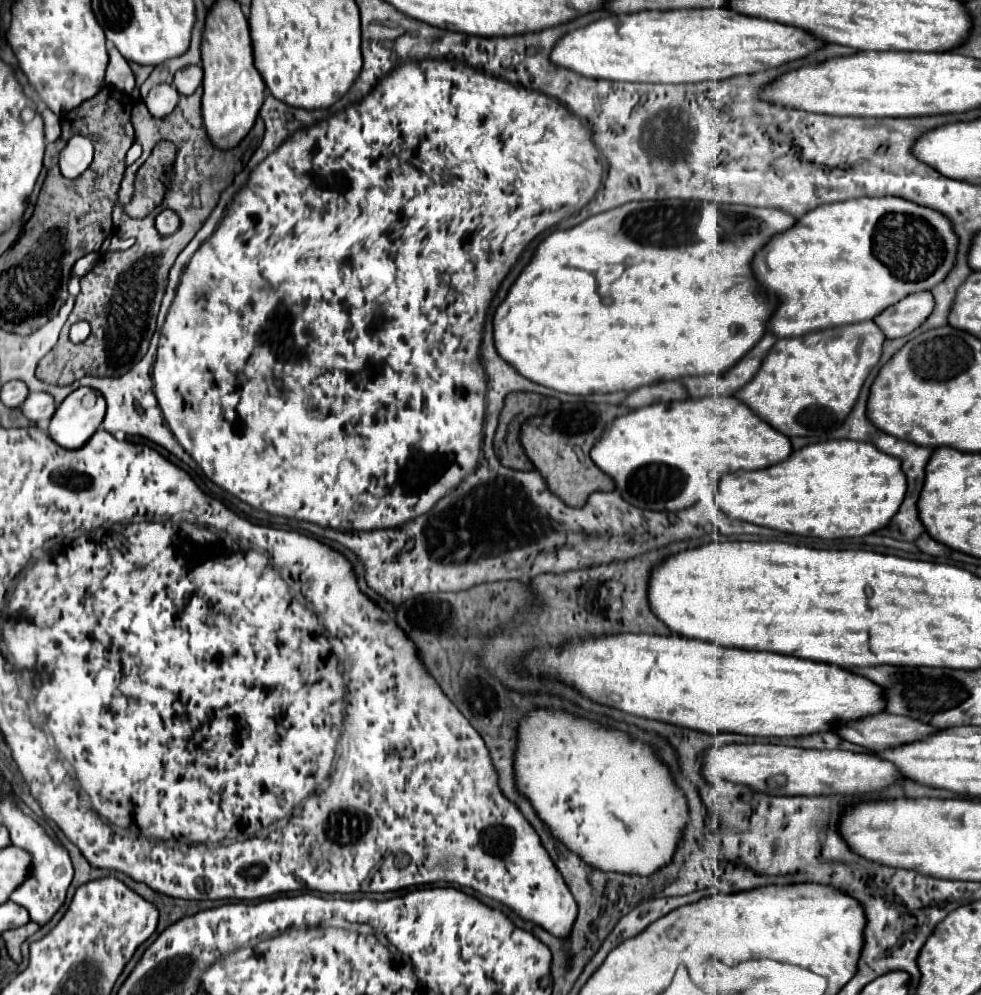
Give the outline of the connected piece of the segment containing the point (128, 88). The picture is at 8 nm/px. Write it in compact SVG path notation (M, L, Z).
M110 42L106 44L108 48L108 68L106 68L106 84L116 88L116 90L122 90L122 92L132 92L132 88L136 86L134 82L134 74L128 66L128 62L122 58L122 54L116 50L116 46L112 46Z

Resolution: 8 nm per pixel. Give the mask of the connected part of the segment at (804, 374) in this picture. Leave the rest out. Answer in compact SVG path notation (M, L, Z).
M874 322L848 324L838 328L826 328L820 332L810 332L798 338L782 338L774 344L766 356L760 372L752 382L736 392L736 398L744 400L760 418L764 418L772 428L786 436L824 436L838 430L850 410L854 408L862 384L866 382L872 368L882 356L882 344L886 336Z

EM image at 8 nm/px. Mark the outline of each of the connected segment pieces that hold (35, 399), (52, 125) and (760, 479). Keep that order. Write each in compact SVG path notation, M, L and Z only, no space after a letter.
M46 392L30 394L20 408L22 408L24 416L28 420L32 420L34 424L38 424L38 426L46 426L50 422L50 418L54 416L54 412L56 412L54 398Z
M44 110L42 118L46 126L46 142L54 142L60 136L60 118L52 110Z
M828 440L804 446L792 452L788 460L762 468L756 472L732 472L720 480L718 504L724 514L750 524L774 528L788 534L810 538L854 538L866 536L884 528L898 512L906 494L906 476L900 468L900 460L880 452L868 442L856 440Z

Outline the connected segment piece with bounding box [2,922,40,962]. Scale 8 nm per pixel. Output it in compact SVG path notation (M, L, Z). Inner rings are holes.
M28 922L26 926L22 928L16 928L16 930L8 930L2 934L4 942L6 942L6 948L8 948L8 954L14 962L22 962L22 952L20 952L20 946L26 938L30 938L34 932L38 932L40 926L36 922Z

